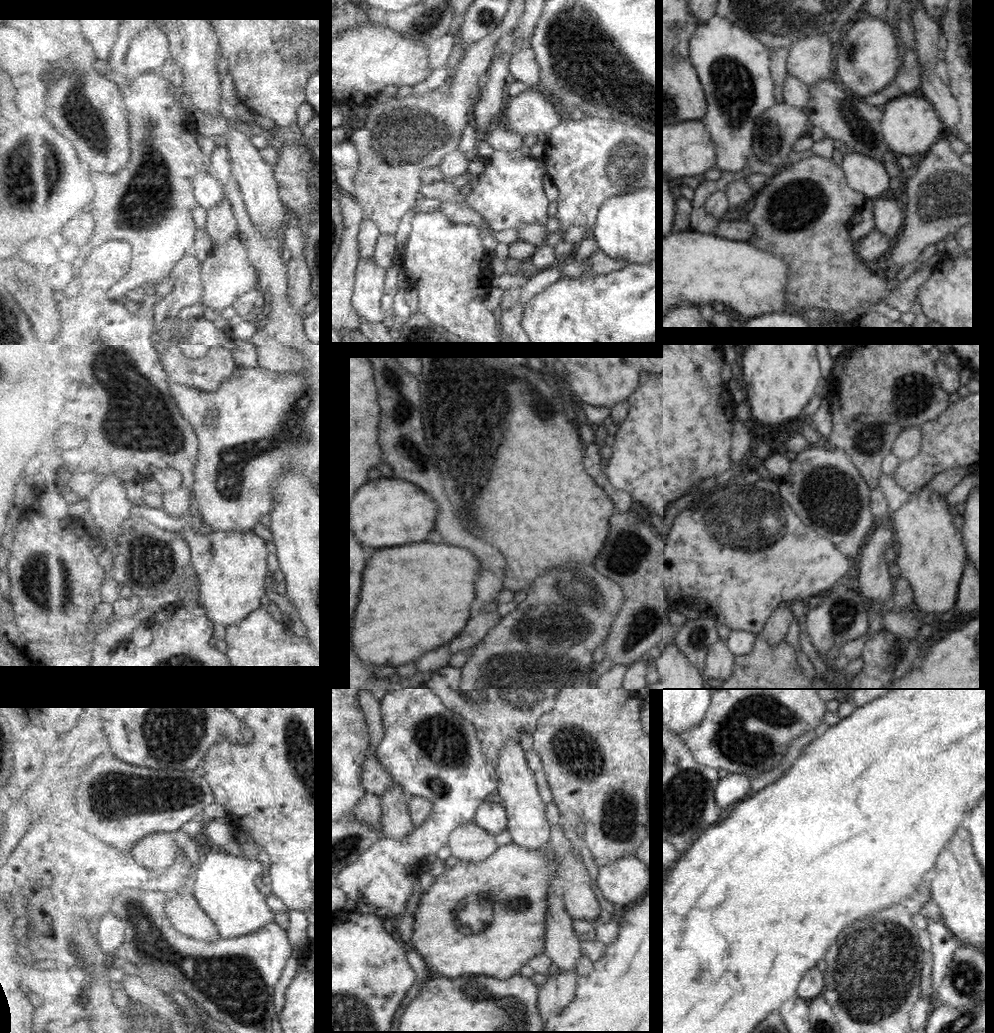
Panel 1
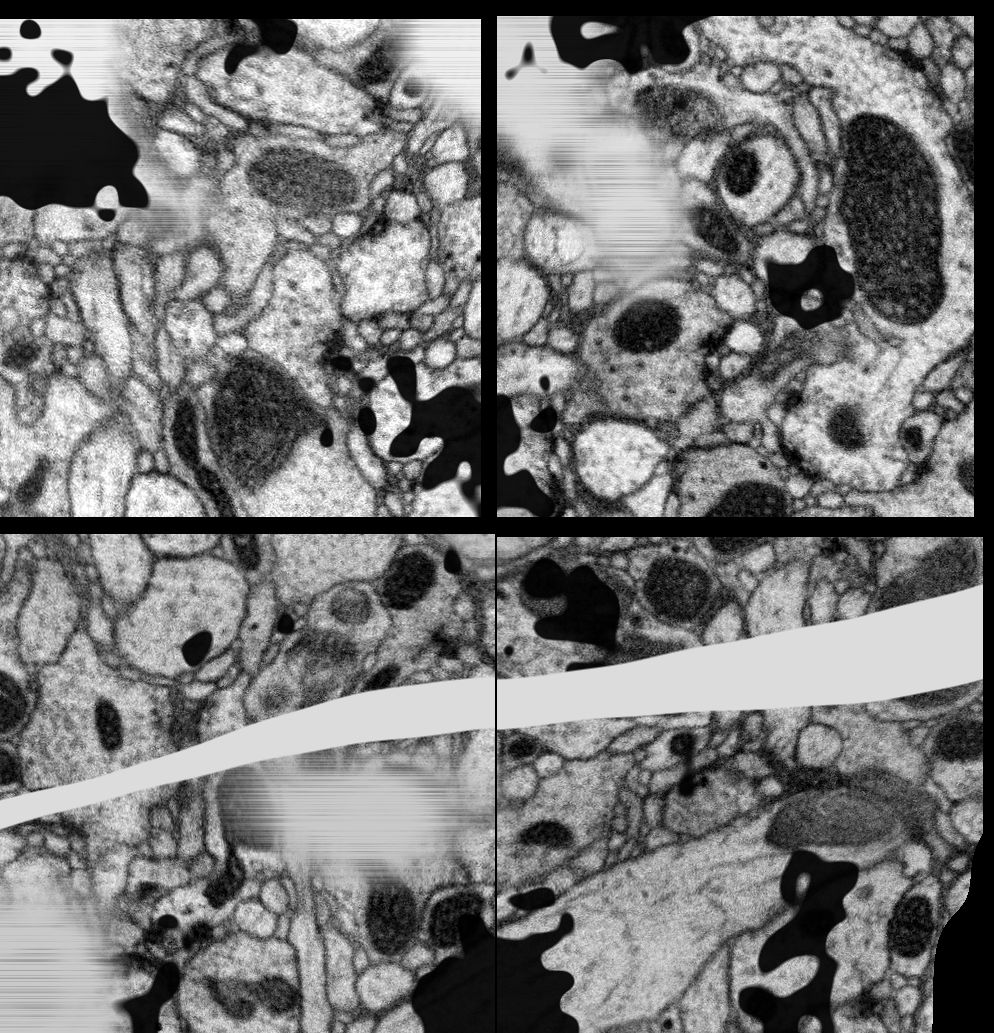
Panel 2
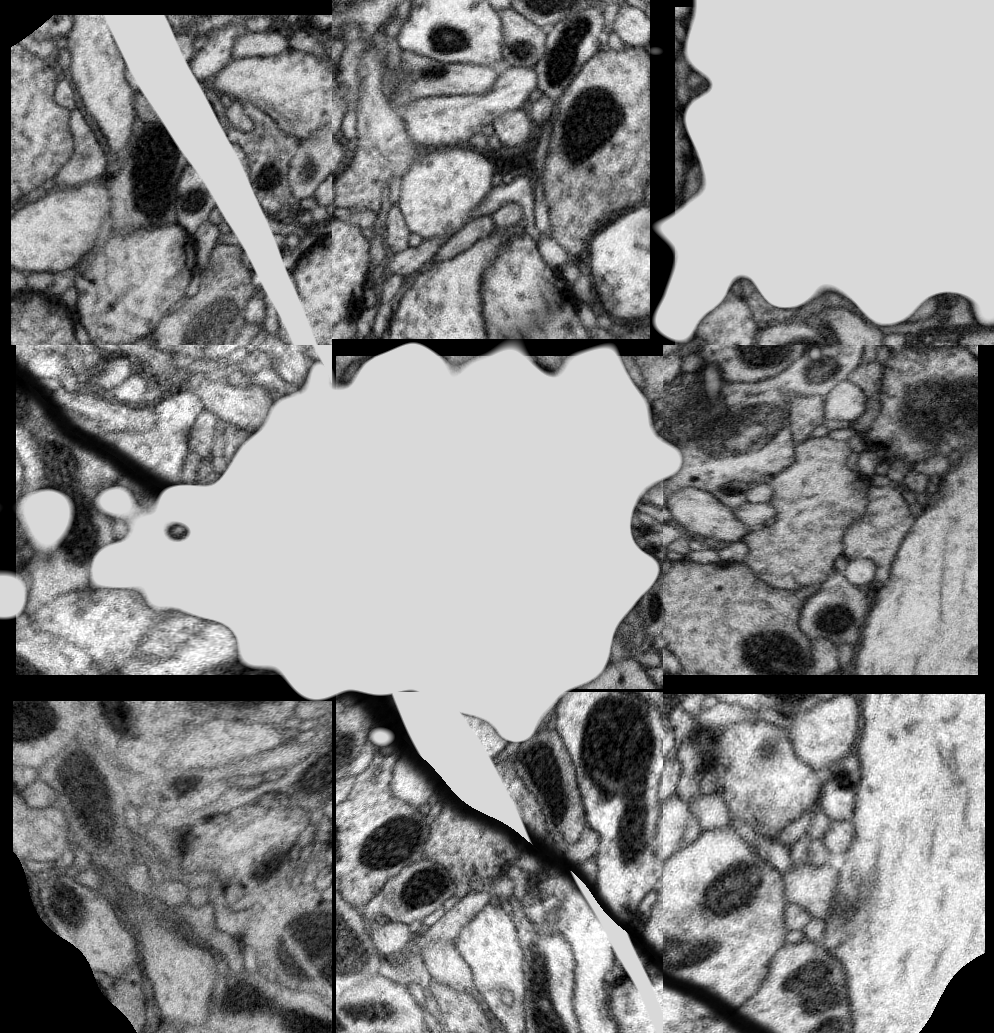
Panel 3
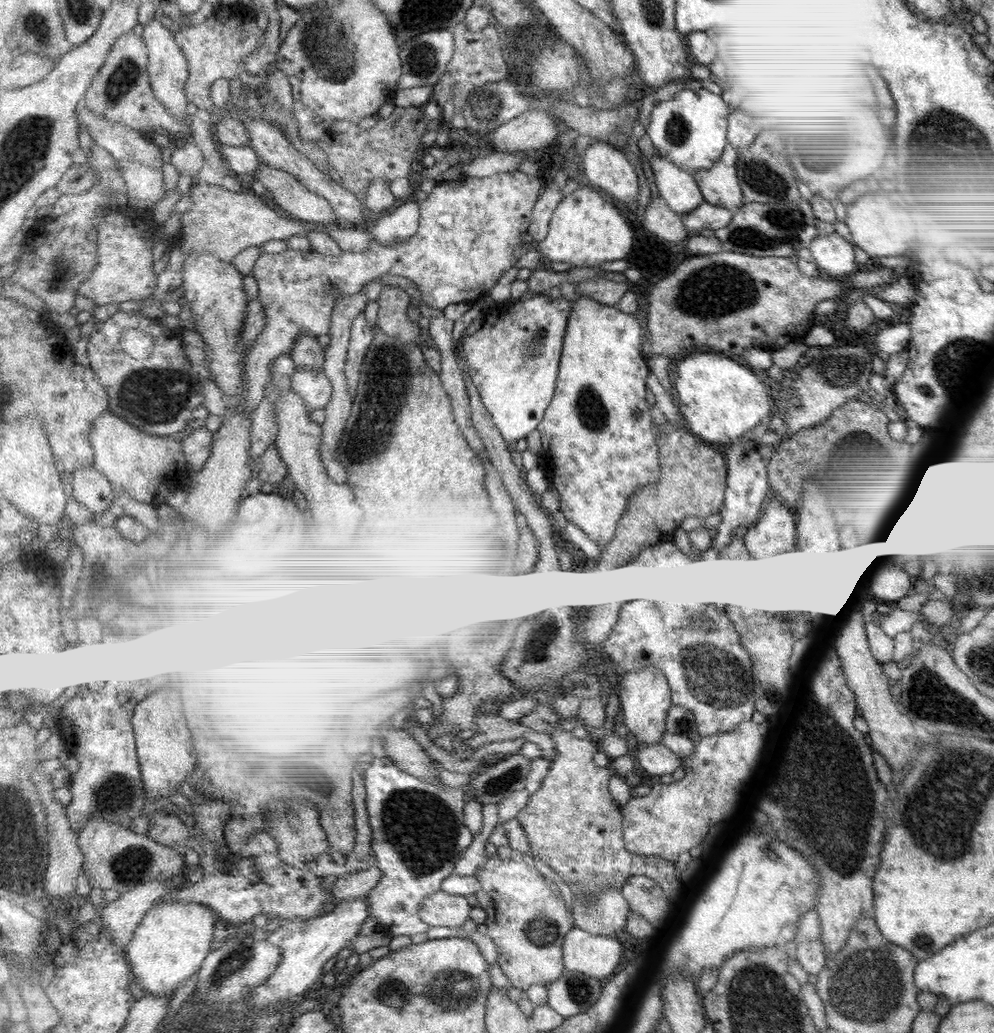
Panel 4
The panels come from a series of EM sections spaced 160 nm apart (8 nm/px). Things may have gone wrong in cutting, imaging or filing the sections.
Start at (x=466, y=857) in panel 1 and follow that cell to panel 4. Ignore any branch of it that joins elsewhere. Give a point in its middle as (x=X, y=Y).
(x=445, y=909)

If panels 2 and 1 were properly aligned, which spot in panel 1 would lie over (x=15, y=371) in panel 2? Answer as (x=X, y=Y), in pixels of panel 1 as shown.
(x=204, y=382)

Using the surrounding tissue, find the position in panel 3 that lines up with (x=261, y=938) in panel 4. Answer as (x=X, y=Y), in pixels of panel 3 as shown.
(x=549, y=918)

